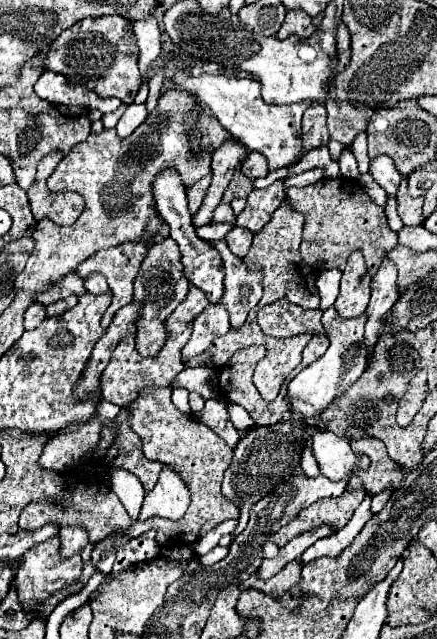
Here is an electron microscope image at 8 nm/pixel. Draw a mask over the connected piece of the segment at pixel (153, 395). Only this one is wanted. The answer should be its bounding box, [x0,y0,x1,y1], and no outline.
[124,387,240,547]

